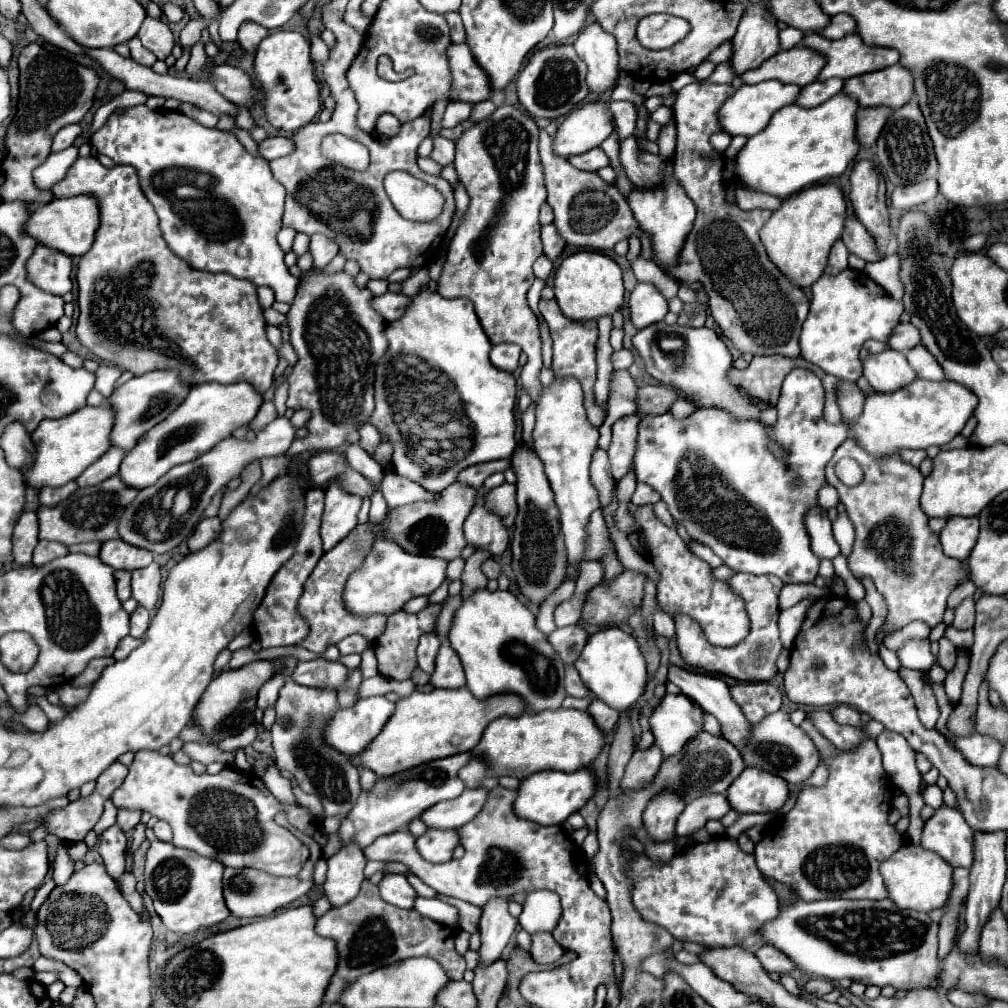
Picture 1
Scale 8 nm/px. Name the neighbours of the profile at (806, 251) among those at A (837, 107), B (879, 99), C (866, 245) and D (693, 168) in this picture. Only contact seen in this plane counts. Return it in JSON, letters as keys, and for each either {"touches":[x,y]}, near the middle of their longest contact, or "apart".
{"A":{"touches":[805,187]},"B":"apart","C":{"touches":[844,225]},"D":{"touches":[771,259]}}

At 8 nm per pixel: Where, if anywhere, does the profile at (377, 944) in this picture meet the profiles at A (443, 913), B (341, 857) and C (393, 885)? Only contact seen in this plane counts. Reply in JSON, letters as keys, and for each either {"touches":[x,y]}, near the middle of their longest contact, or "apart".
{"A":{"touches":[434,920]},"B":{"touches":[352,899]},"C":{"touches":[391,903]}}

